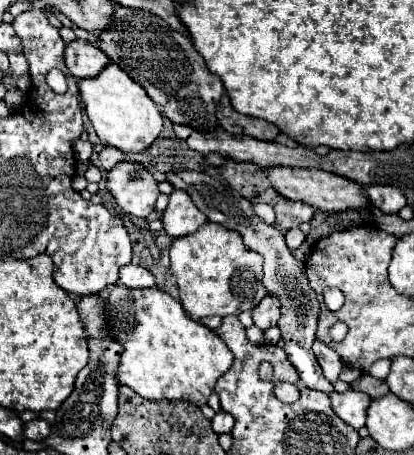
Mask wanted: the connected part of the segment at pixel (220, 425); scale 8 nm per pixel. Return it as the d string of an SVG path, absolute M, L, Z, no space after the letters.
M217 412L215 418L211 420L211 424L213 424L213 430L217 434L223 434L223 432L229 432L233 428L233 418L227 412Z

